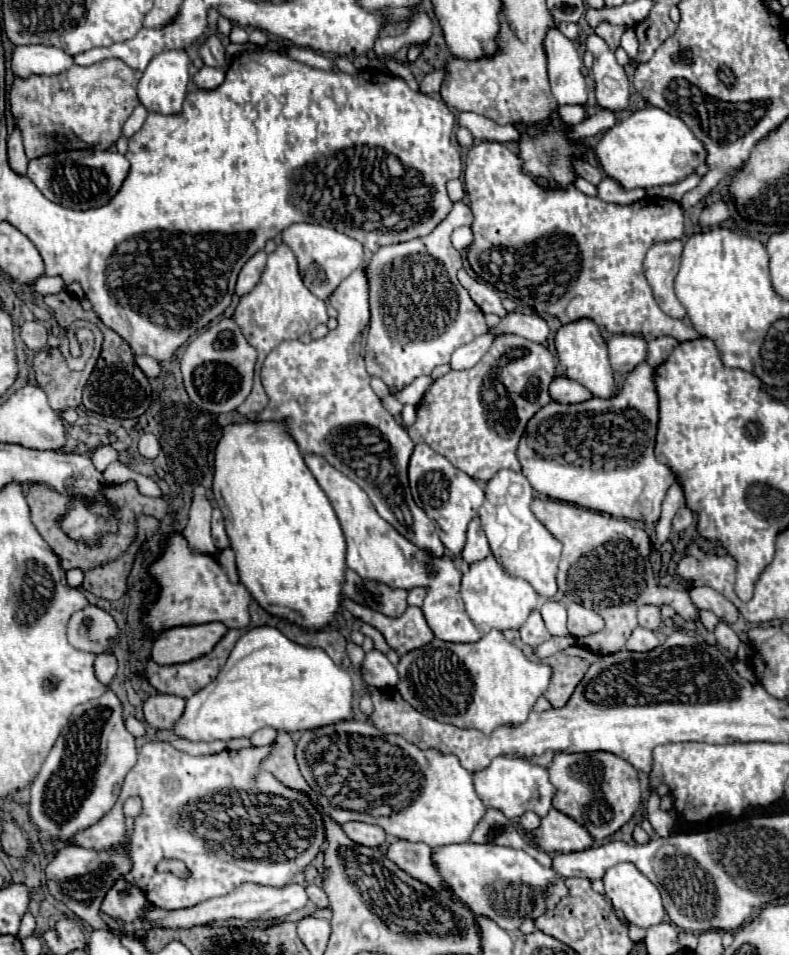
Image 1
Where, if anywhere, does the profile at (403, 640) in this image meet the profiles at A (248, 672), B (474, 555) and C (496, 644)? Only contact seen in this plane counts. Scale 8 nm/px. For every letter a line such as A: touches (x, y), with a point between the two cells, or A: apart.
A: apart
B: apart
C: touches (418, 647)

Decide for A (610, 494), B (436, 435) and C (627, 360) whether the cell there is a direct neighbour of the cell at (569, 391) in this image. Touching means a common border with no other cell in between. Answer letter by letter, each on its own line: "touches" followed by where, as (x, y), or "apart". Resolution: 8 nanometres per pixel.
A: touches (571, 403)
B: touches (549, 386)
C: apart

